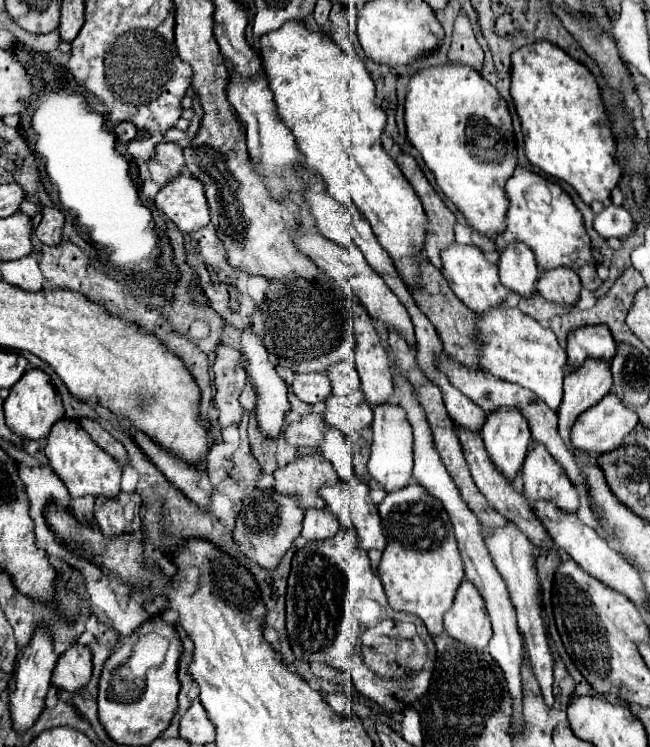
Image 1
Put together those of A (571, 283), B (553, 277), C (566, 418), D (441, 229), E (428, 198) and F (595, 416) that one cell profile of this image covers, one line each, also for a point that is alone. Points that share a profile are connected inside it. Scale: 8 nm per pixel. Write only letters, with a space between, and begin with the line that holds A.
A B
C
D E
F

